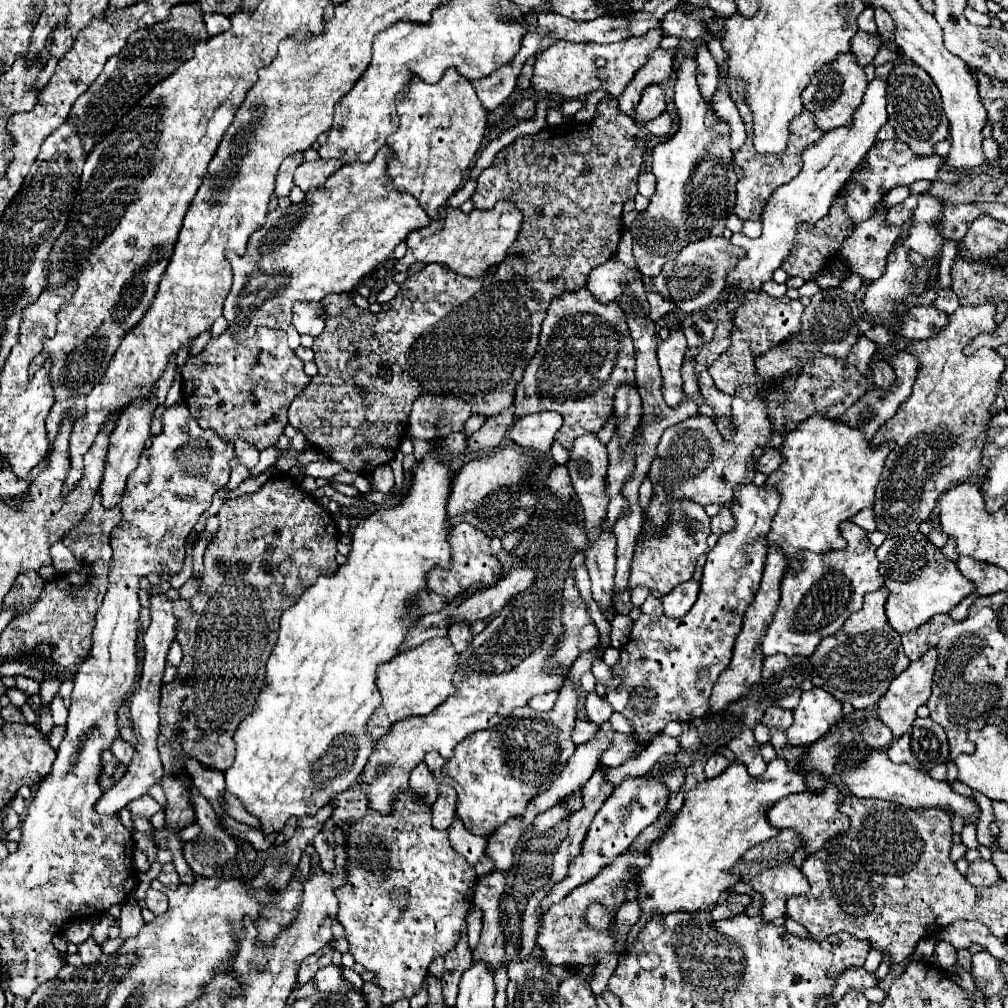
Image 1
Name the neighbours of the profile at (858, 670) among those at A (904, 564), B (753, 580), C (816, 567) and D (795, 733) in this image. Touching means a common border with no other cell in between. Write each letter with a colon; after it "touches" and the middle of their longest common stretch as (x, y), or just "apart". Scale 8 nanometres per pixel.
A: touches (885, 612)
B: apart
C: touches (847, 619)
D: touches (828, 691)

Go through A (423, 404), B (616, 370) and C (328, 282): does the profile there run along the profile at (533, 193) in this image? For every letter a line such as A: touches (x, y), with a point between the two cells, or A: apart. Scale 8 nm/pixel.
A: touches (436, 394)
B: touches (538, 336)
C: touches (335, 293)

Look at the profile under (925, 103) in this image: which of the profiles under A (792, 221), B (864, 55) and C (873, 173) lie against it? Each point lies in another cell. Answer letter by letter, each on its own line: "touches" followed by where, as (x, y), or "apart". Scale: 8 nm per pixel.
A: touches (886, 99)
B: apart
C: touches (912, 150)

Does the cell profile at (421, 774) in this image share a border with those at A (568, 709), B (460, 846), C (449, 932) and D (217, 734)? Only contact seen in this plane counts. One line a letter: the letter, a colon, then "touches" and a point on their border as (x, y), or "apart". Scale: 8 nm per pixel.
A: touches (432, 772)
B: apart
C: touches (419, 795)
D: apart

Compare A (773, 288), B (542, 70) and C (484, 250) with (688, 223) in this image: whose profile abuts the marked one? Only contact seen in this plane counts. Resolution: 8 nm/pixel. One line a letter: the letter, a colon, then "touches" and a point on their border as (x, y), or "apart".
A: apart
B: apart
C: apart

